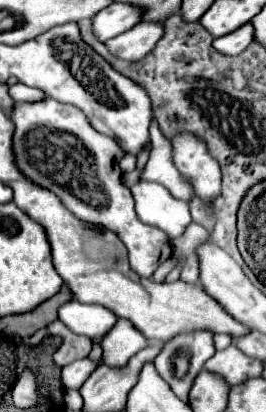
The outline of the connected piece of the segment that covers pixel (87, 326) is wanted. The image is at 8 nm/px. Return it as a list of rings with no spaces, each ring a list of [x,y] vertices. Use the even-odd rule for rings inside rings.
[[[77,299],[65,303],[59,309],[59,319],[77,335],[85,335],[93,343],[91,355],[99,359],[103,355],[101,341],[111,331],[111,327],[117,323],[117,315],[109,311],[103,305],[95,303],[79,303]]]

